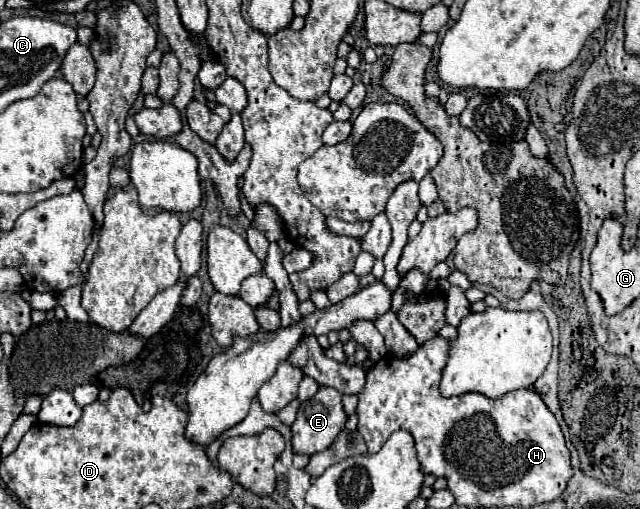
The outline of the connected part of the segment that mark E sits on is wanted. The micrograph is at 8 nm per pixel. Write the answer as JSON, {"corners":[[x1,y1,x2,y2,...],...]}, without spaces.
{"corners":[[319,386,317,394,307,400,305,404,301,404,297,418,291,426,293,432,293,452,297,454,315,454,315,452,323,452,325,448,329,448,329,444,333,444,333,440,337,438,337,434,345,428,345,412,343,412,343,404,341,404,341,394,335,388,327,388,327,386]]}

